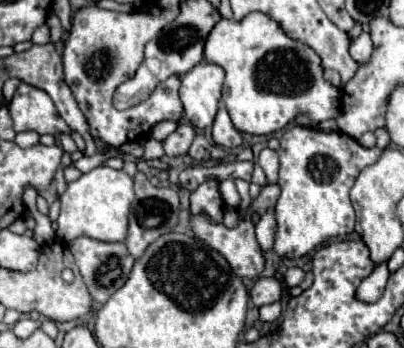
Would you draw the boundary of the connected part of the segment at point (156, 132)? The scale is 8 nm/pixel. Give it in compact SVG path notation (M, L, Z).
M164 120L164 122L158 122L158 126L154 126L152 130L152 138L156 140L164 140L168 134L172 134L176 130L176 122L174 120Z

